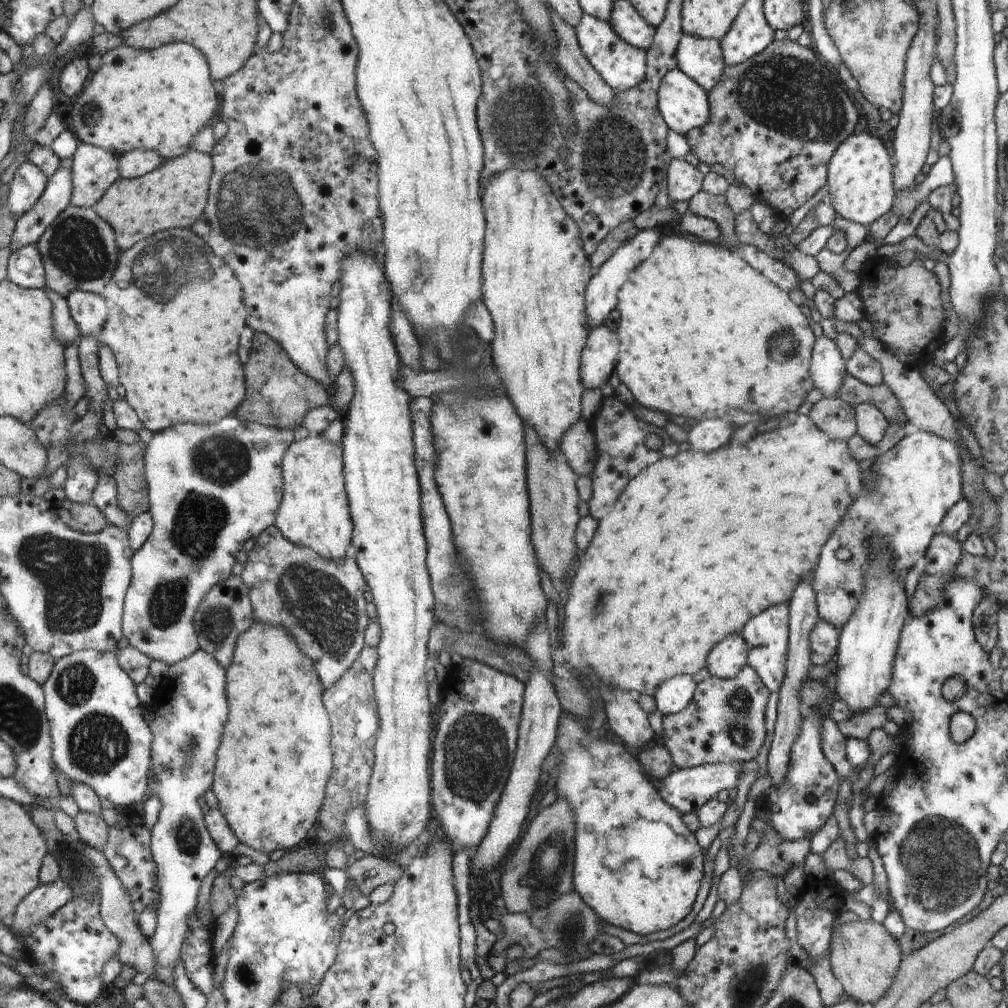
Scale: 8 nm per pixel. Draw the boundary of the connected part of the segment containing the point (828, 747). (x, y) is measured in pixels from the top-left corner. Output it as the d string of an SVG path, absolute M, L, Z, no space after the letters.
M825 715L820 722L822 722L822 734L820 736L823 740L823 753L832 762L835 771L846 779L854 768L847 757L847 737L842 735L837 722L828 715Z

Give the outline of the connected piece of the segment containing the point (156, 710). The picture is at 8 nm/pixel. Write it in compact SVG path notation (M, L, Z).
M200 649L190 658L170 666L167 678L159 683L156 689L155 702L150 705L150 711L154 714L151 727L155 733L153 752L153 772L151 786L154 796L161 802L158 816L158 824L153 830L153 854L159 866L158 877L160 884L160 910L158 911L158 932L151 940L156 958L158 958L157 980L166 982L171 988L176 982L176 968L182 958L182 948L190 932L190 916L196 914L199 909L200 892L202 884L208 878L210 872L218 866L222 856L226 856L210 832L206 820L206 806L204 795L210 789L213 790L217 769L218 754L224 738L224 726L230 718L230 700L228 700L228 669L216 660L210 652Z

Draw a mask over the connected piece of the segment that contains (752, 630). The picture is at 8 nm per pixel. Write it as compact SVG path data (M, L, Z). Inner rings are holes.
M788 603L768 607L750 620L743 628L740 635L750 646L748 652L748 664L759 673L760 680L767 685L772 692L779 692L784 683L787 672L788 644L790 643L790 609Z

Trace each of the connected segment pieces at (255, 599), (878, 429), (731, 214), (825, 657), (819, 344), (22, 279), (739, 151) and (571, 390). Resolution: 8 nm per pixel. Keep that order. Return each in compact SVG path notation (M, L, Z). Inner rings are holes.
M276 525L270 526L270 528L265 528L258 536L253 548L249 551L247 562L244 564L244 569L240 574L244 584L247 585L247 588L250 590L251 604L254 606L254 621L262 622L262 624L272 624L272 626L280 626L284 628L290 636L294 637L300 652L304 656L308 656L308 660L312 660L314 668L318 670L318 678L324 683L324 688L330 688L332 684L335 684L342 678L344 672L348 671L348 668L352 666L352 662L359 658L364 646L364 630L367 630L368 626L368 616L366 616L366 582L364 582L364 577L362 576L362 569L359 567L359 564L356 564L356 559L354 554L350 556L344 556L342 560L326 560L323 556L320 556L314 550L310 548L304 548L297 544L292 544L292 541L289 541L287 537L280 532L280 529Z
M857 404L853 406L857 422L857 434L868 444L878 444L888 428L889 422L876 406L871 404Z
M702 190L689 200L688 210L699 217L713 220L719 227L721 236L734 247L739 241L734 234L735 211L727 203L724 195L712 195Z
M818 621L810 632L812 665L824 666L837 654L840 633L840 630L828 622Z
M824 335L816 339L810 372L812 381L816 382L816 388L824 394L824 397L836 397L847 370L846 362L834 340Z
M38 244L13 251L8 268L9 279L29 289L46 291L49 288L47 268Z
M788 39L776 40L750 61L726 66L719 84L707 92L711 120L703 128L692 128L684 135L690 152L698 156L700 162L709 166L720 164L729 170L736 183L752 191L756 201L764 201L773 208L778 219L785 220L827 183L831 156L854 132L860 120L838 76L830 72L812 50L788 48Z
M512 168L512 170L506 170L506 172L500 172L500 174L492 176L490 184L484 190L484 208L488 208L488 248L484 248L482 298L494 323L495 337L490 344L492 344L492 352L496 354L496 370L498 370L498 374L502 378L502 384L504 384L504 390L511 399L511 403L516 408L520 418L536 430L542 444L552 454L552 452L556 452L561 448L560 442L562 442L566 430L570 426L574 426L578 422L578 418L580 418L582 384L580 384L578 368L580 368L580 354L583 354L582 348L586 346L592 328L586 308L586 290L588 283L594 276L590 274L590 262L588 262L588 258L584 254L582 236L578 236L578 232L580 232L579 225L576 224L575 220L566 220L566 210L562 204L558 204L558 200L554 198L548 182L540 176L540 172Z

